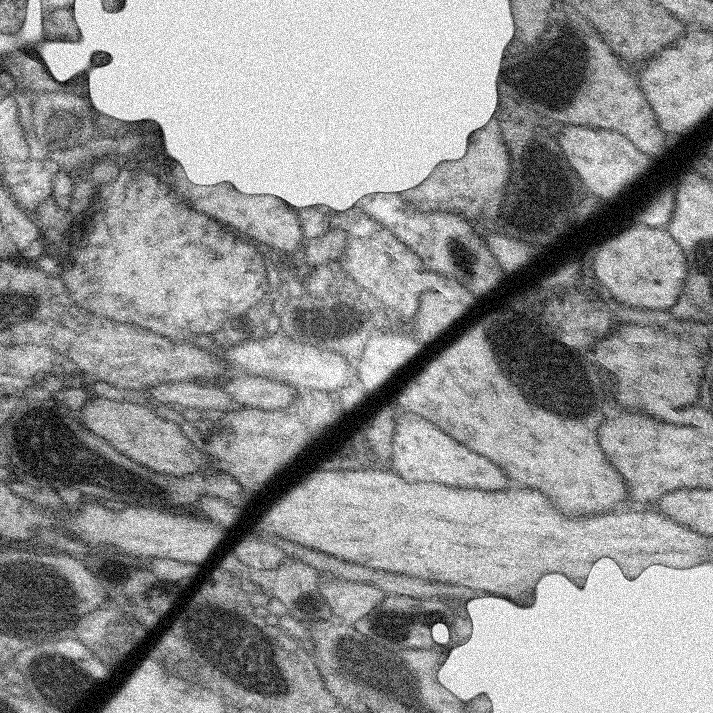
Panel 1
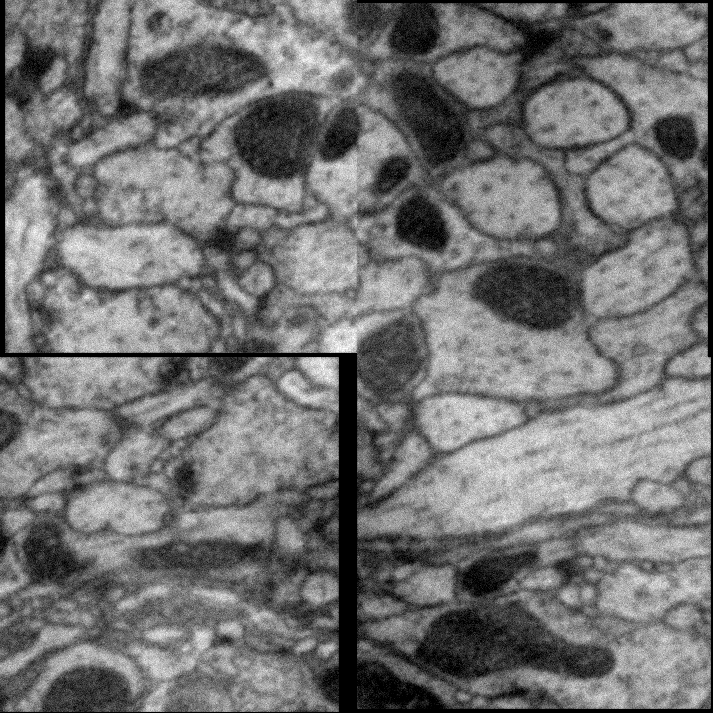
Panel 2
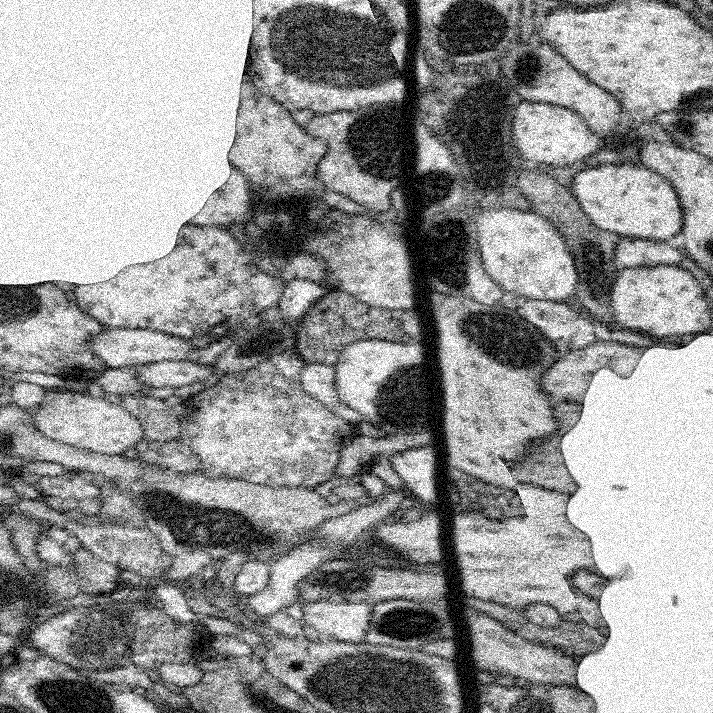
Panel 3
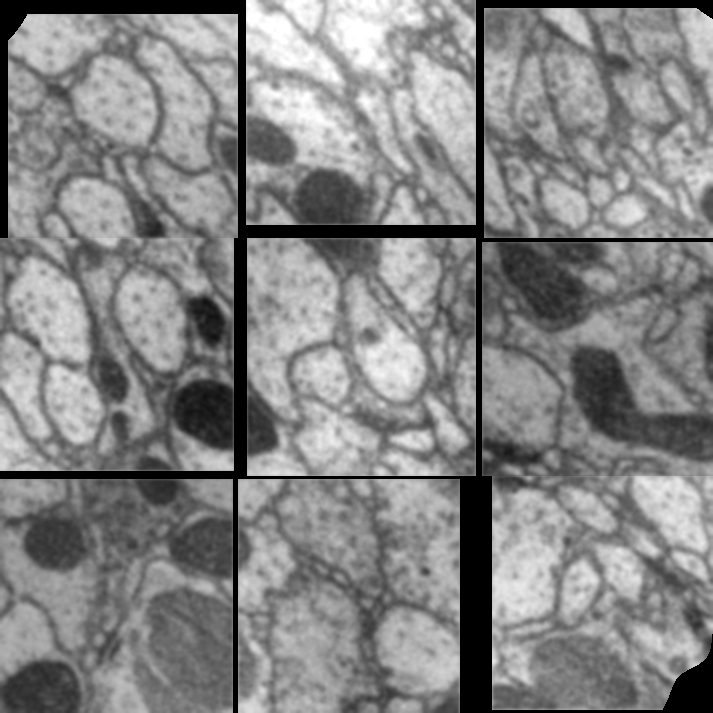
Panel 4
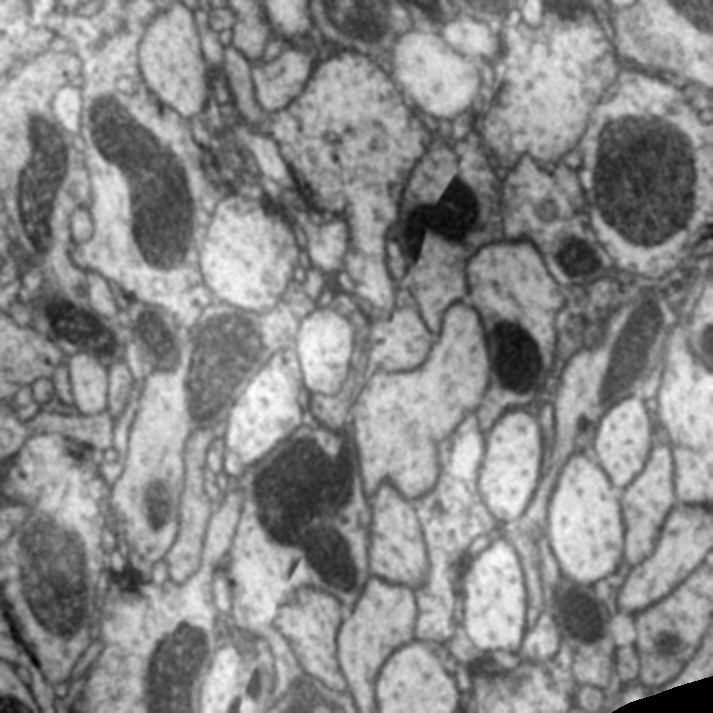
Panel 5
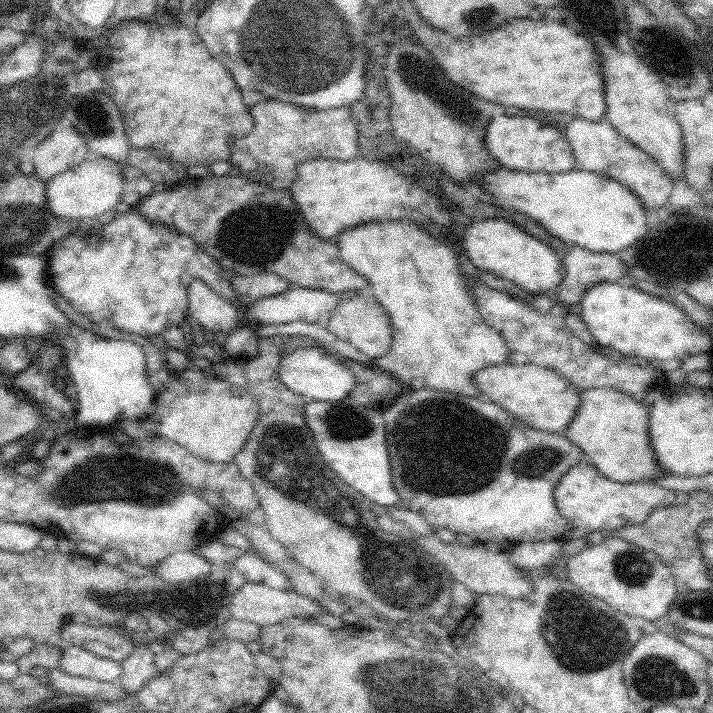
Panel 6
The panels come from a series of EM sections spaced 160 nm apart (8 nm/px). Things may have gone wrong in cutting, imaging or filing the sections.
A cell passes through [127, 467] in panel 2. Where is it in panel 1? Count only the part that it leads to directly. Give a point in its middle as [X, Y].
[189, 395]

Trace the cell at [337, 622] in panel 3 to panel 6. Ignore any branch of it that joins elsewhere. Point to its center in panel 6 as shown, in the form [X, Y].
[259, 603]

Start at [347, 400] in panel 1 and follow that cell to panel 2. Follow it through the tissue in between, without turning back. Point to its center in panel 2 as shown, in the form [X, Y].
[294, 383]

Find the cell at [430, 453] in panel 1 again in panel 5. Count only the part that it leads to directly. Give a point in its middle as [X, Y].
[268, 411]

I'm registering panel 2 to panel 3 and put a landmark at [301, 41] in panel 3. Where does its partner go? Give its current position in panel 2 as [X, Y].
[156, 81]

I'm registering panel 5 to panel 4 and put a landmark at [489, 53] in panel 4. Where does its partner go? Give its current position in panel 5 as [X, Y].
[74, 564]

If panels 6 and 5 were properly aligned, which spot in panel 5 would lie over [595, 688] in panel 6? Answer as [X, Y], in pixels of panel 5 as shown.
[120, 711]

